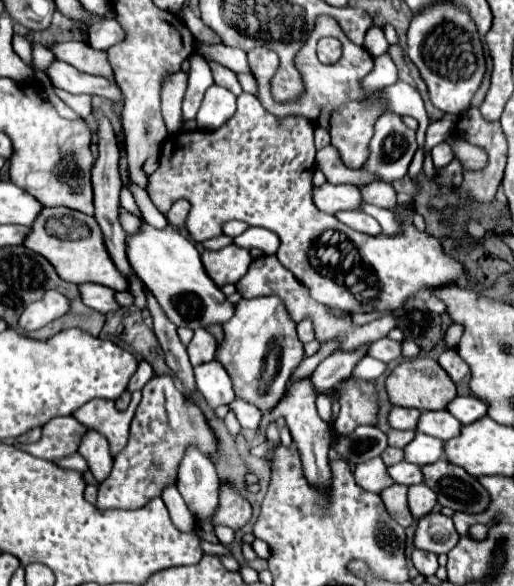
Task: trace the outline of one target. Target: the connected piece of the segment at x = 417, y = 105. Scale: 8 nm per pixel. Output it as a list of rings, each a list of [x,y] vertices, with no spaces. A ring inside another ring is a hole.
[[[397,81],[395,85],[385,87],[381,93],[377,93],[377,97],[385,99],[385,103],[387,103],[391,113],[409,115],[409,117],[417,119],[418,132],[416,132],[416,141],[419,147],[423,147],[429,117],[427,117],[427,111],[425,111],[425,105],[423,105],[423,99],[421,99],[419,91],[413,89],[405,81]]]

